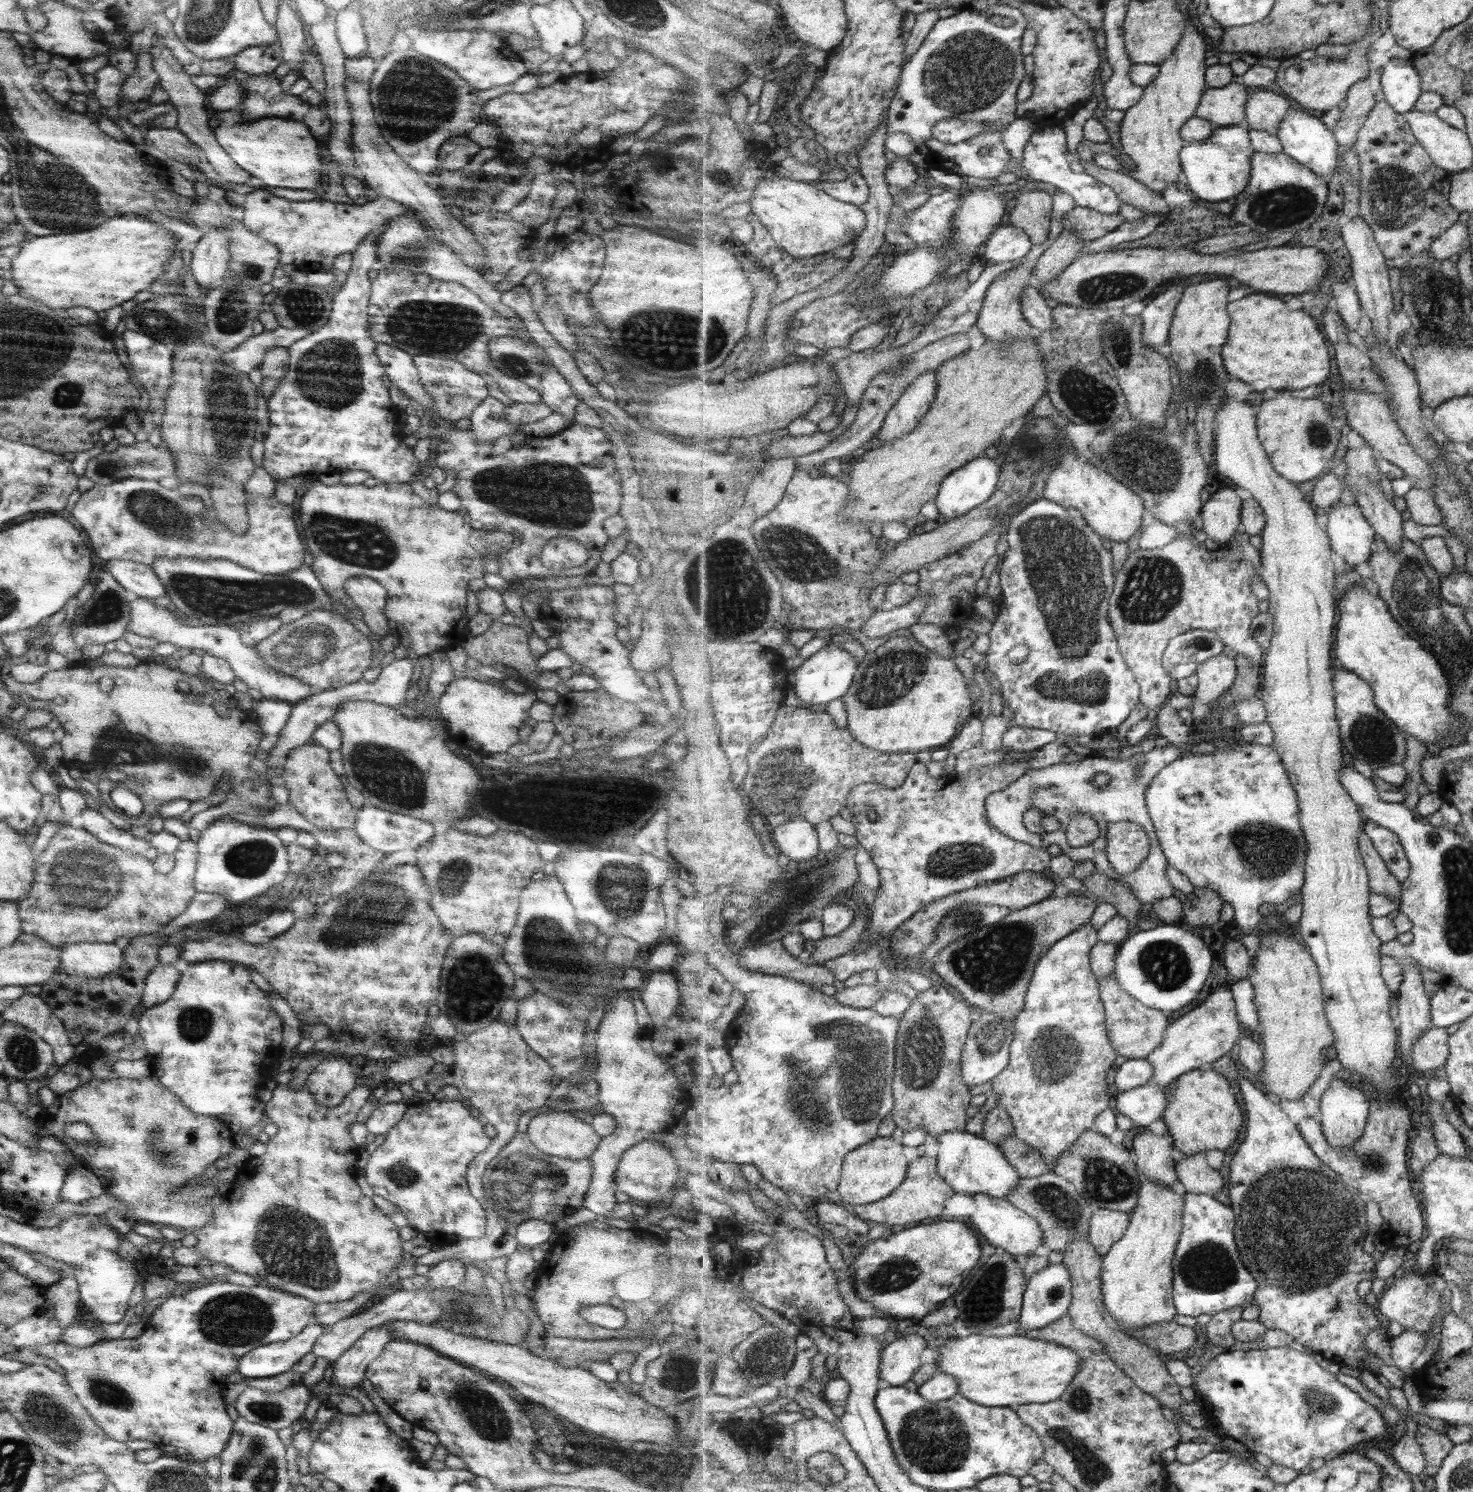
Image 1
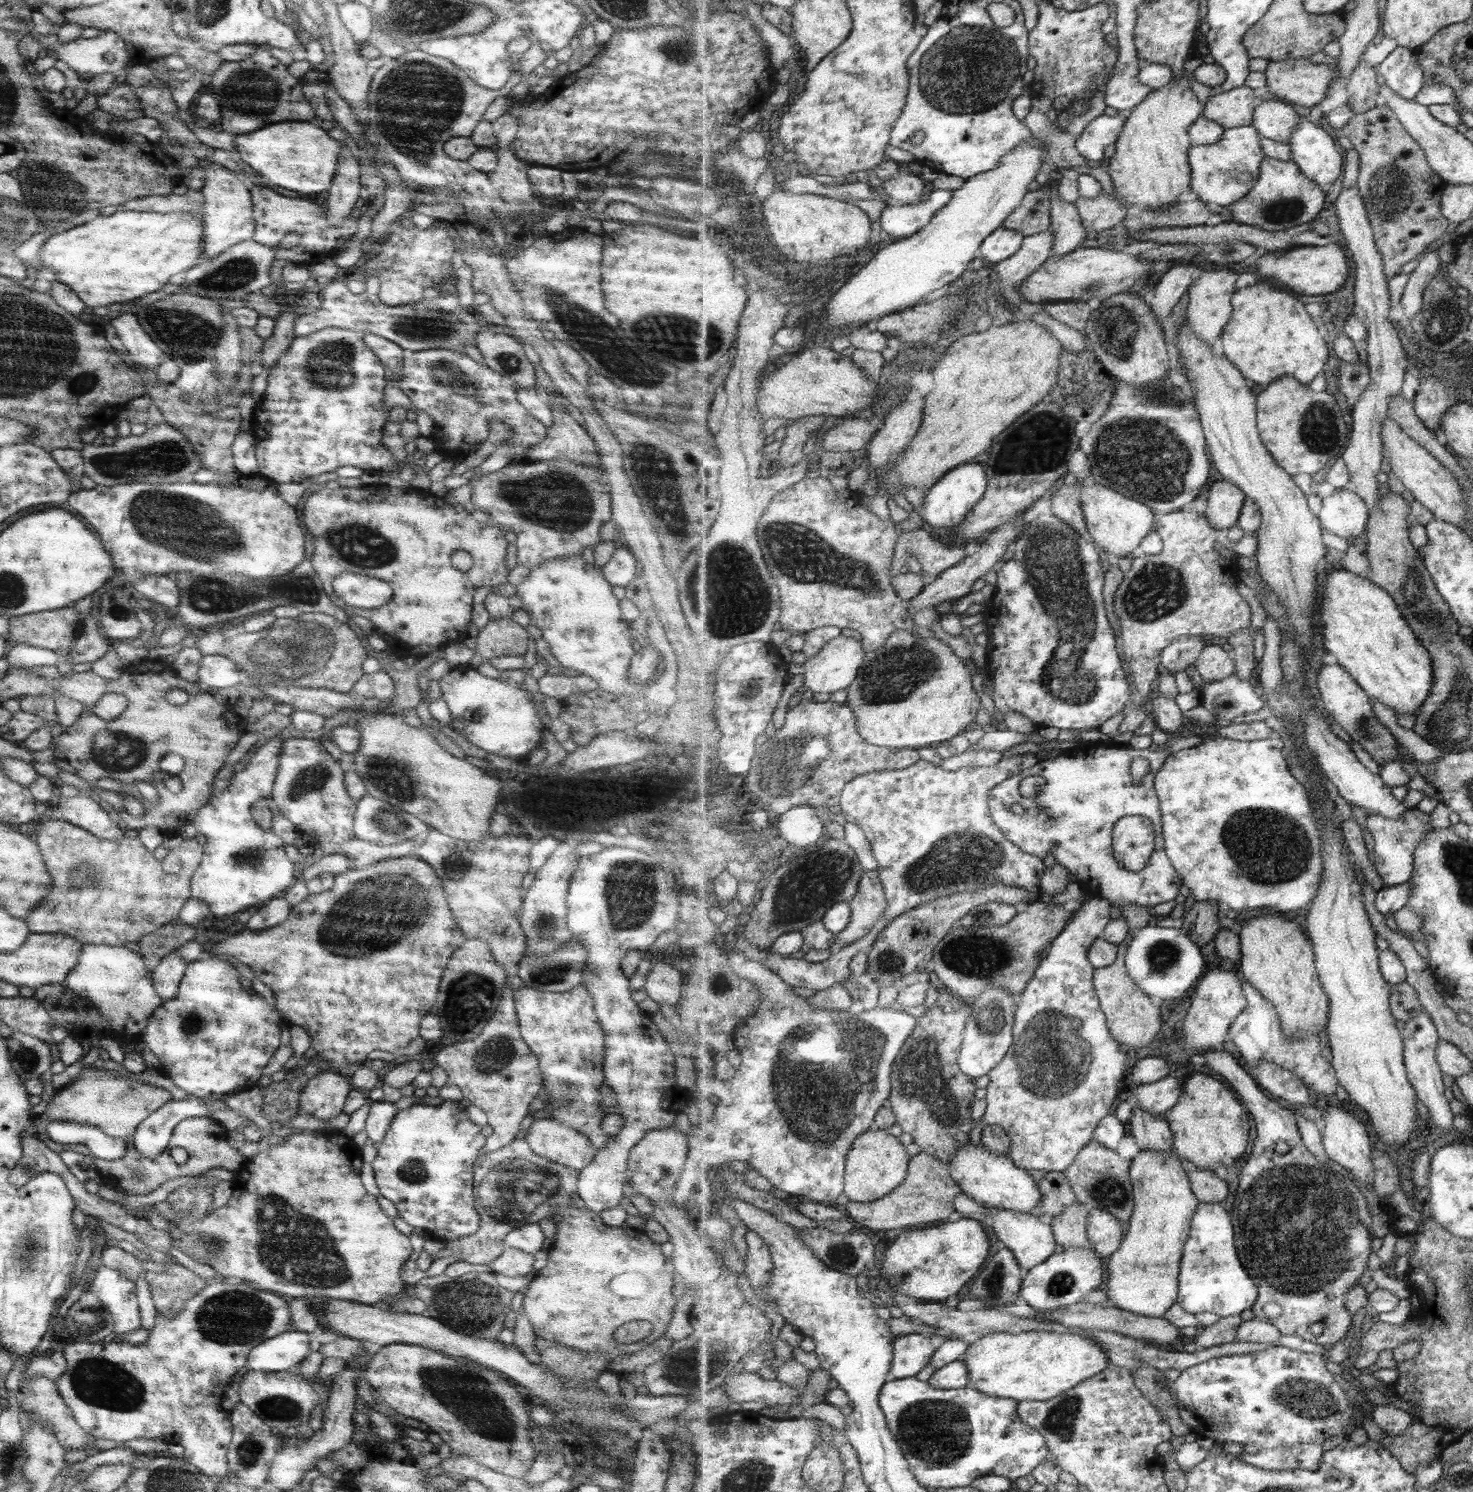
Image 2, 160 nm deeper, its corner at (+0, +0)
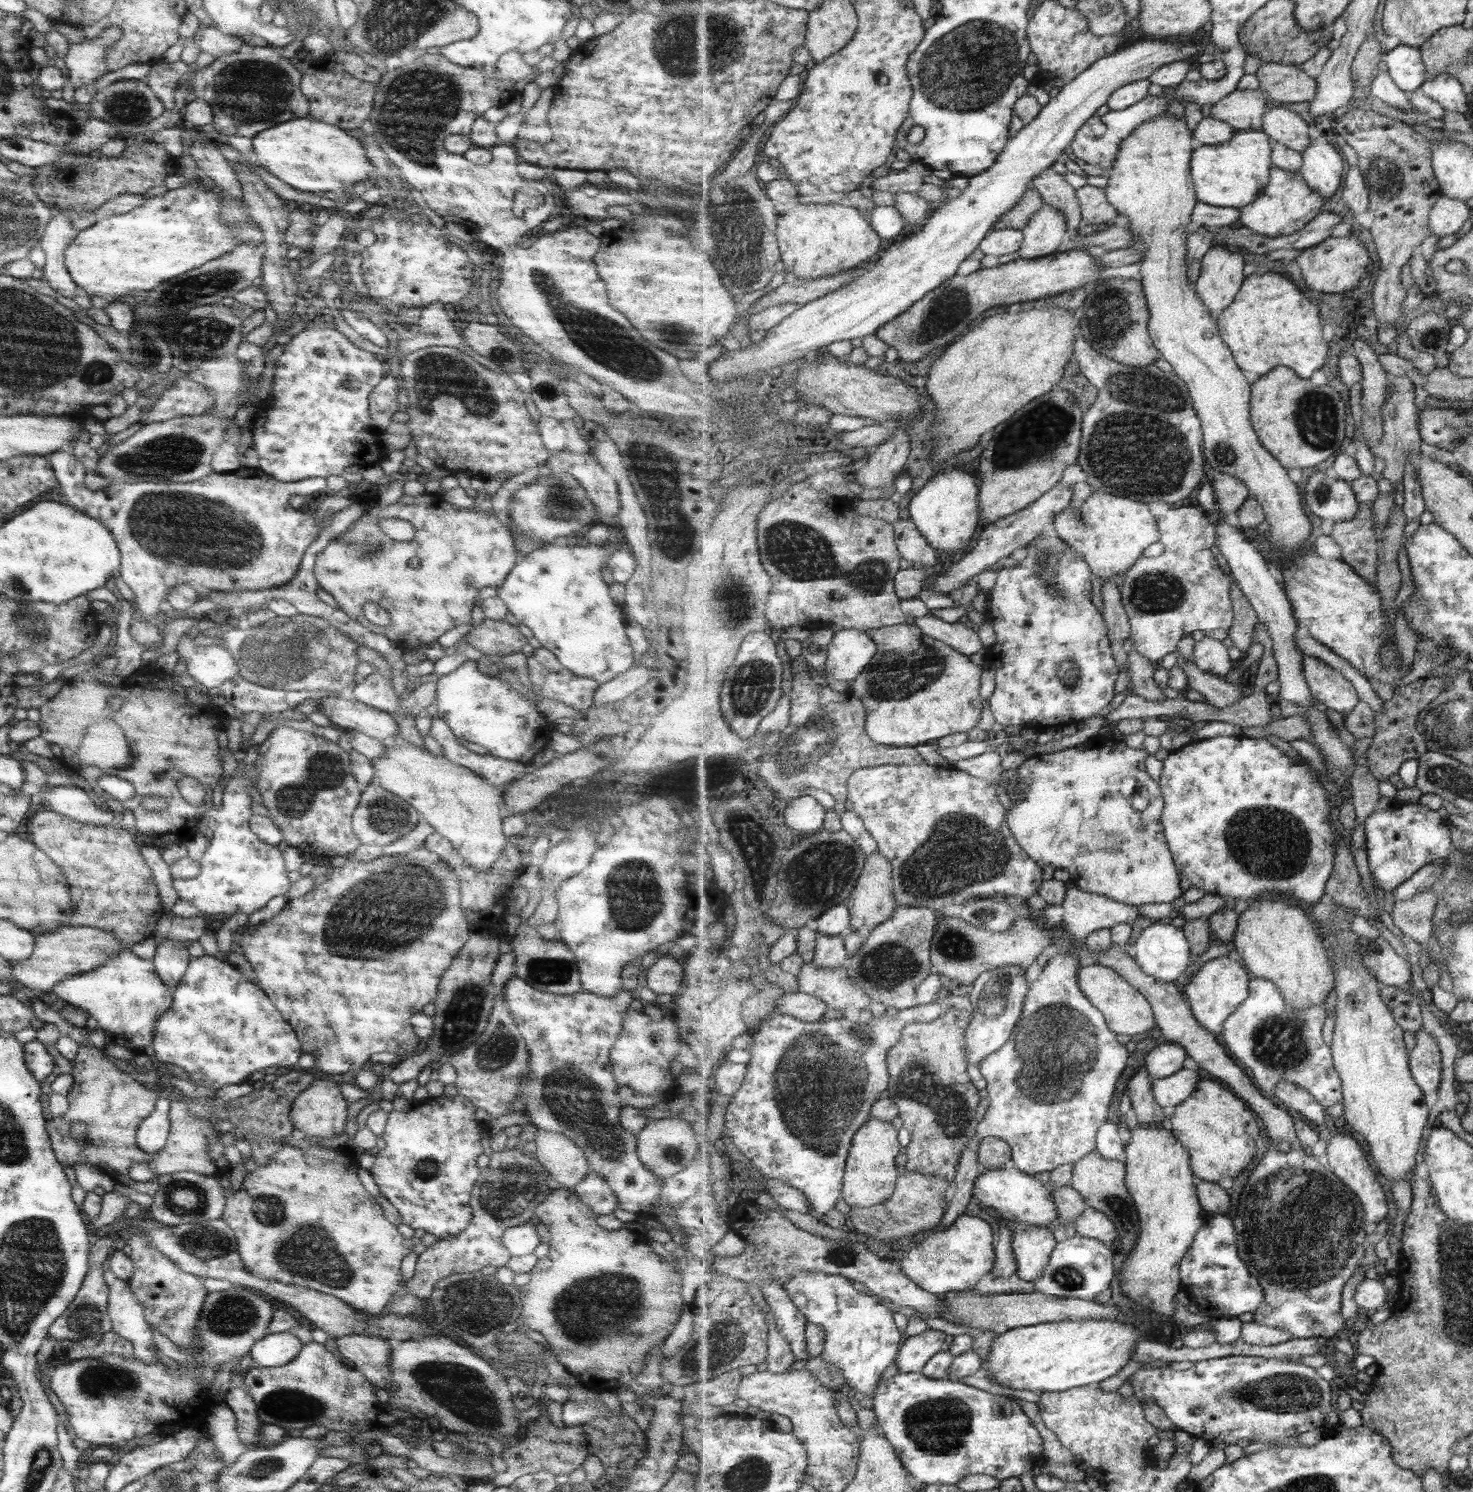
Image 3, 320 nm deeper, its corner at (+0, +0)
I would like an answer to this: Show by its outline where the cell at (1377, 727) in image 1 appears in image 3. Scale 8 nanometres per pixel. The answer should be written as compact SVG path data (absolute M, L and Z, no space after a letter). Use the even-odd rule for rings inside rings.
M1305 655L1302 661L1309 689L1317 700L1343 717L1359 704L1359 693L1346 675L1320 658Z

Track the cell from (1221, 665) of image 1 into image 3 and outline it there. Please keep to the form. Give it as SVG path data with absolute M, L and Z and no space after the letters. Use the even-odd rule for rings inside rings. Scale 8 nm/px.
M1205 636L1195 643L1193 654L1194 663L1204 672L1225 677L1233 670L1229 648L1219 639Z

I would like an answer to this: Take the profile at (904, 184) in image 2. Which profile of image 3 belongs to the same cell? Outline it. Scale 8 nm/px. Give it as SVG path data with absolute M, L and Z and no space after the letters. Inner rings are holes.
M897 192L895 195L895 208L903 215L906 220L906 235L926 224L926 220L931 215L931 204L919 197L919 194L913 195L911 192Z

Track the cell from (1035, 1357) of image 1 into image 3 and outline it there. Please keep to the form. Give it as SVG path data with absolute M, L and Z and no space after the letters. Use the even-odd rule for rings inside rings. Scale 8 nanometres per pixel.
M1066 1320L1008 1329L991 1343L986 1377L993 1376L994 1383L1009 1389L1037 1394L1098 1385L1133 1361L1139 1338L1137 1326L1112 1320Z

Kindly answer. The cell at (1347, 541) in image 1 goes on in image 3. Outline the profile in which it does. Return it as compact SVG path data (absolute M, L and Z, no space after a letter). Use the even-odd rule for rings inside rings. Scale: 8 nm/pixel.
M1315 472L1304 488L1306 505L1311 512L1322 518L1329 518L1333 523L1354 519L1359 512L1360 502L1356 497L1356 492L1352 483L1347 480L1338 479L1331 472Z

